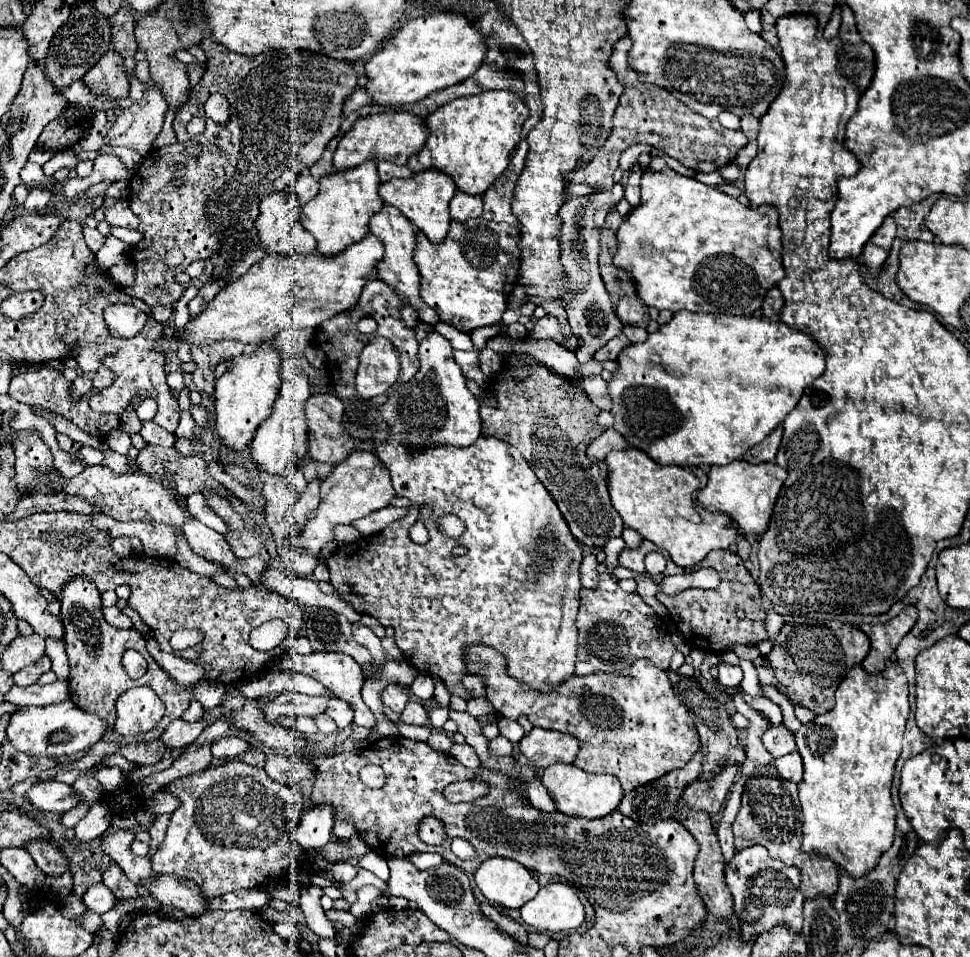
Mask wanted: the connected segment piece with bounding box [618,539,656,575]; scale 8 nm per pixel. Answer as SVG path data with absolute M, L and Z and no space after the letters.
M642 541L640 543L640 547L636 547L636 549L624 549L622 553L620 553L620 557L618 557L618 565L622 565L622 567L626 567L626 569L630 569L630 571L634 571L634 573L638 573L638 575L646 575L646 567L644 567L644 557L646 557L646 553L650 553L650 551L656 551L656 547L652 547L652 541Z

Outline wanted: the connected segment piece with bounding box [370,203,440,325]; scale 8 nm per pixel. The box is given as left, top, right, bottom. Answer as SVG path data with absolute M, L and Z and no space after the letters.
M388 203L382 205L380 211L376 211L370 219L370 231L382 239L384 243L384 259L382 263L378 263L378 279L386 281L388 285L392 285L406 303L410 303L416 311L418 311L418 319L428 323L428 325L436 325L440 319L436 315L436 311L432 311L418 295L418 287L420 287L420 275L418 269L412 261L412 253L416 247L416 231L412 227L412 223L408 223L408 219L404 219L404 215L400 215L400 211L396 211L396 207L388 207Z

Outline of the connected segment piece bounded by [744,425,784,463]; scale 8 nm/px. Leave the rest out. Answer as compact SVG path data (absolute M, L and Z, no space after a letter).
M782 425L776 427L762 443L758 443L756 447L748 449L748 453L744 455L744 459L748 463L764 463L764 461L774 461L776 459L776 453L778 453L778 447L780 447L780 441L782 441Z

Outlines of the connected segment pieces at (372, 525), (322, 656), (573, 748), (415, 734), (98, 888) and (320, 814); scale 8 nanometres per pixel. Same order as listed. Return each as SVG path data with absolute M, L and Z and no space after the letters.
M386 507L386 509L380 509L380 511L374 511L372 515L366 515L362 519L358 519L356 523L352 523L364 537L366 535L372 535L376 531L382 531L388 523L400 519L406 515L406 509L398 509L398 507Z
M314 651L314 653L310 653L310 655L284 653L282 657L278 657L278 659L270 665L270 669L290 669L290 671L304 673L304 675L308 675L308 677L314 677L314 679L320 681L324 687L328 687L330 691L334 691L336 697L340 697L340 699L344 699L344 701L350 701L350 703L354 705L354 709L356 709L354 721L356 721L358 725L364 725L366 729L374 729L374 727L376 727L376 717L374 717L371 710L364 704L362 697L360 697L360 687L362 687L362 683L364 683L362 669L360 669L360 665L358 665L352 657L348 657L348 655L344 655L344 653L328 653L328 651L324 651L324 653L316 653L316 651Z
M534 727L528 735L522 737L520 751L534 767L546 769L552 763L574 763L574 757L580 751L580 743L574 735Z
M402 721L396 723L398 731L402 737L406 739L414 739L414 741L426 741L430 737L430 729L428 727L416 727L416 725L404 725Z
M94 883L94 885L90 885L82 899L84 899L86 907L92 909L94 913L98 913L98 915L110 911L110 909L118 903L116 897L114 897L114 893L112 893L104 883Z
M324 803L322 807L310 807L302 815L292 841L302 849L320 849L330 841L334 821L336 815L332 815L332 807L328 807L328 803Z

